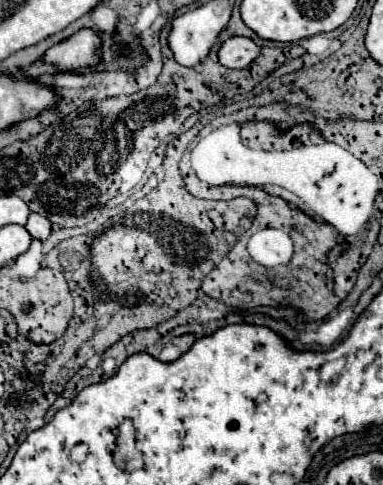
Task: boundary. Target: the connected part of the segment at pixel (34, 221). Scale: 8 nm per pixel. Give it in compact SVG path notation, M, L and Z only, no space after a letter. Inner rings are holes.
M34 212L30 214L30 218L26 222L26 230L30 232L30 236L38 238L38 240L46 240L50 236L50 228L52 228L50 220L40 214L34 214Z

